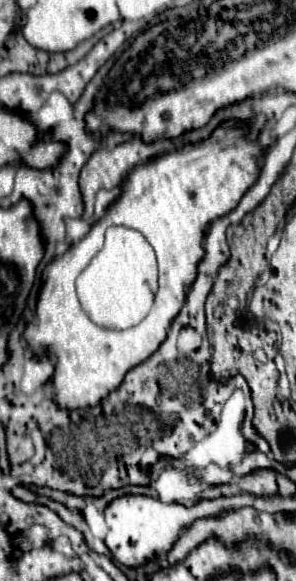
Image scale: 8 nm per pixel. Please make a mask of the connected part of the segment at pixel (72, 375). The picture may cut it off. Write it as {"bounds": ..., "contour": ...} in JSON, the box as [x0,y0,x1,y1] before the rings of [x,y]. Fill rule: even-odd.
{"bounds":[23,122,263,408],"contour":[[[225,122],[219,126],[213,136],[201,144],[189,144],[183,150],[163,154],[155,158],[153,162],[135,166],[125,176],[125,182],[121,182],[121,194],[119,198],[107,208],[105,216],[99,218],[89,234],[85,234],[79,242],[75,242],[59,260],[53,260],[43,270],[43,288],[39,294],[39,300],[35,308],[33,320],[26,324],[23,330],[23,340],[27,342],[29,350],[35,356],[53,356],[55,358],[55,370],[51,376],[51,382],[55,386],[55,404],[59,408],[85,408],[85,406],[97,406],[103,398],[107,398],[113,390],[117,390],[125,378],[125,374],[135,368],[139,362],[147,360],[167,338],[167,330],[173,322],[173,318],[179,314],[189,286],[193,286],[193,278],[197,278],[197,262],[205,256],[203,240],[205,230],[211,224],[213,218],[225,216],[231,212],[245,190],[253,186],[257,174],[259,174],[259,158],[263,156],[261,148],[257,146],[257,140],[249,138],[249,132],[239,128],[235,122]],[[121,224],[133,230],[139,230],[147,242],[153,246],[159,262],[159,290],[155,298],[155,306],[151,314],[137,326],[129,330],[105,330],[99,328],[89,320],[89,316],[83,312],[77,300],[75,292],[75,278],[89,266],[93,256],[103,246],[103,234],[109,226]]]}

